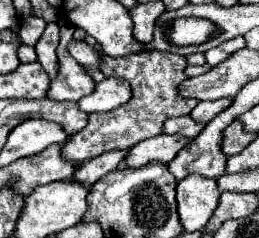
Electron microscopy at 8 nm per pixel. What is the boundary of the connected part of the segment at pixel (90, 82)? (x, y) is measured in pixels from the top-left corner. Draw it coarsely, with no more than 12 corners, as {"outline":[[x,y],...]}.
{"outline":[[60,21],[56,49],[60,75],[50,83],[54,101],[80,101],[96,87],[68,43],[76,27]]}

